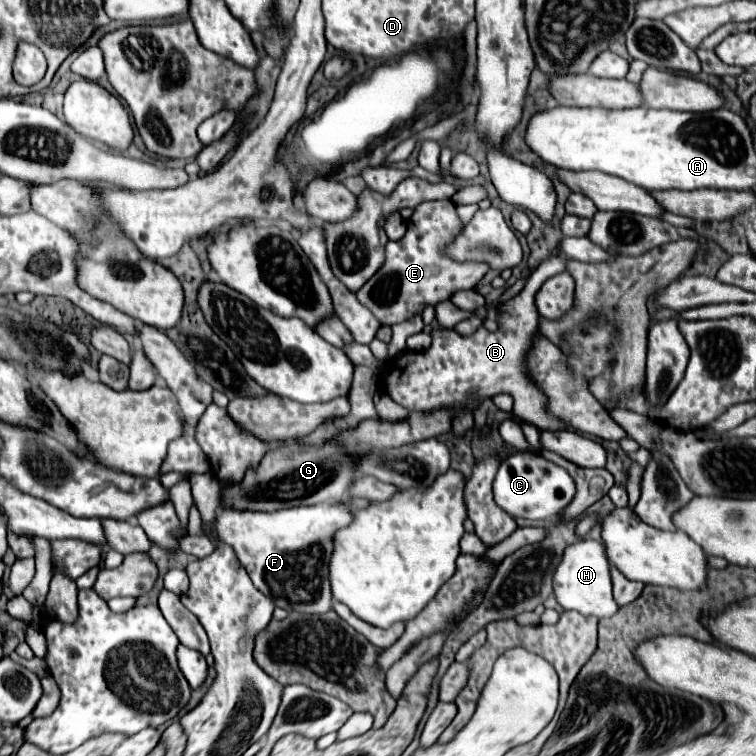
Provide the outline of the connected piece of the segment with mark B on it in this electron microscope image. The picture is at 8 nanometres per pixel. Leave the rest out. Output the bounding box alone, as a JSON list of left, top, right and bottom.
[380,257,566,437]

